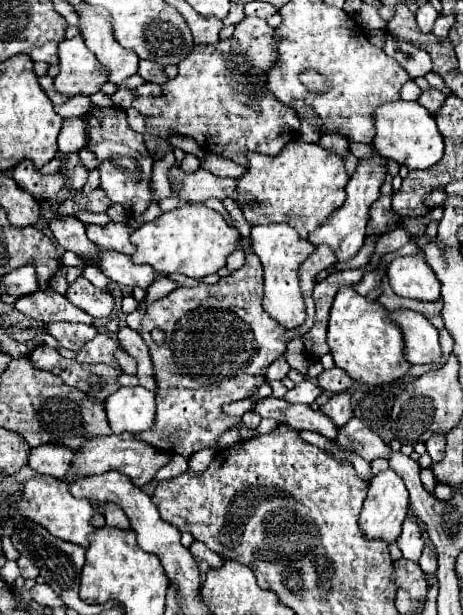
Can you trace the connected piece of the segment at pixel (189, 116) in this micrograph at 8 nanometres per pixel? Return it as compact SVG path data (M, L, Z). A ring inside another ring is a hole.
M247 16L237 24L229 40L219 40L217 46L195 46L185 60L179 62L179 74L163 86L163 96L159 98L137 98L133 108L149 118L153 134L167 134L167 130L177 130L183 136L191 136L205 152L215 152L231 158L239 166L247 166L247 152L261 152L275 156L287 142L295 140L301 120L297 112L273 98L265 88L265 72L275 62L275 30L267 26L261 18Z

